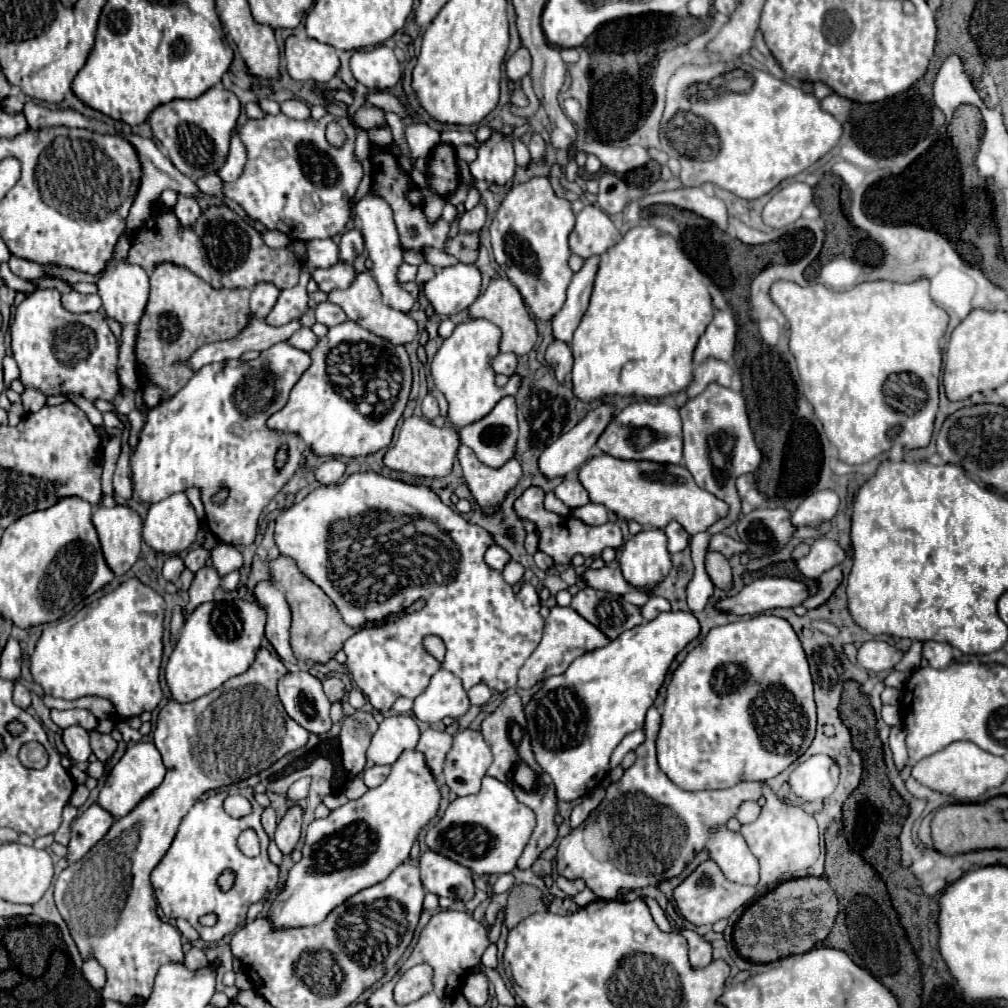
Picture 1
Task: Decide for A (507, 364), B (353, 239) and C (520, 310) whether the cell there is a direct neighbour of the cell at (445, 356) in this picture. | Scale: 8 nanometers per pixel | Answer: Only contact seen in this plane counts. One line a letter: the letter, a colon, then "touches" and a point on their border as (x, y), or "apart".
A: touches (492, 362)
B: apart
C: touches (492, 323)

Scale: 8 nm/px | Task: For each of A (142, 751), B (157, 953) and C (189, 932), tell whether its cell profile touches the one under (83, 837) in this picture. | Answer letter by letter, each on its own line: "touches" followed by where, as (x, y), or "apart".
A: touches (105, 810)
B: touches (92, 846)
C: apart

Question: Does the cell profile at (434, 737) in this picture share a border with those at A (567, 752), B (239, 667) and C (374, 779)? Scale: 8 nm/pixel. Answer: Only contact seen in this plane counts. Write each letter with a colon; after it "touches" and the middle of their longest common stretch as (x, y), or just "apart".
A: apart
B: apart
C: apart

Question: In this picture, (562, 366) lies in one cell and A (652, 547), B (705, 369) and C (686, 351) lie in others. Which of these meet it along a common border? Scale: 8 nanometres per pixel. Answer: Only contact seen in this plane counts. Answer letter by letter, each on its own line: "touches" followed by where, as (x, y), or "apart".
A: apart
B: apart
C: touches (573, 361)

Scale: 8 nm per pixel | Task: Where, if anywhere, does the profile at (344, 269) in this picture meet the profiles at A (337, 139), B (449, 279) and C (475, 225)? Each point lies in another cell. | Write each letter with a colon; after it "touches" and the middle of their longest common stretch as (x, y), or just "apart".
A: apart
B: apart
C: apart

